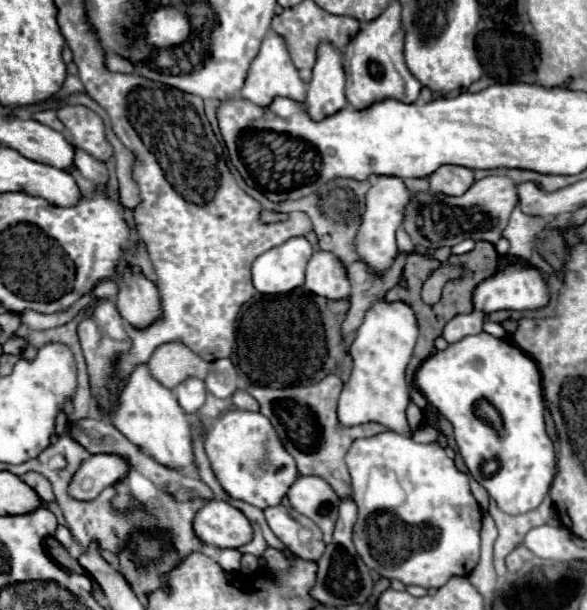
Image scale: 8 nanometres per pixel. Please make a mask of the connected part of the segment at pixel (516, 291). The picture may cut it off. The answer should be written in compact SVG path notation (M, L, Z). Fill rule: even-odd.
M520 264L508 266L504 272L486 278L474 290L474 308L484 310L486 314L492 314L496 310L530 310L546 304L548 304L548 286L540 276L540 272L532 266L520 266Z

